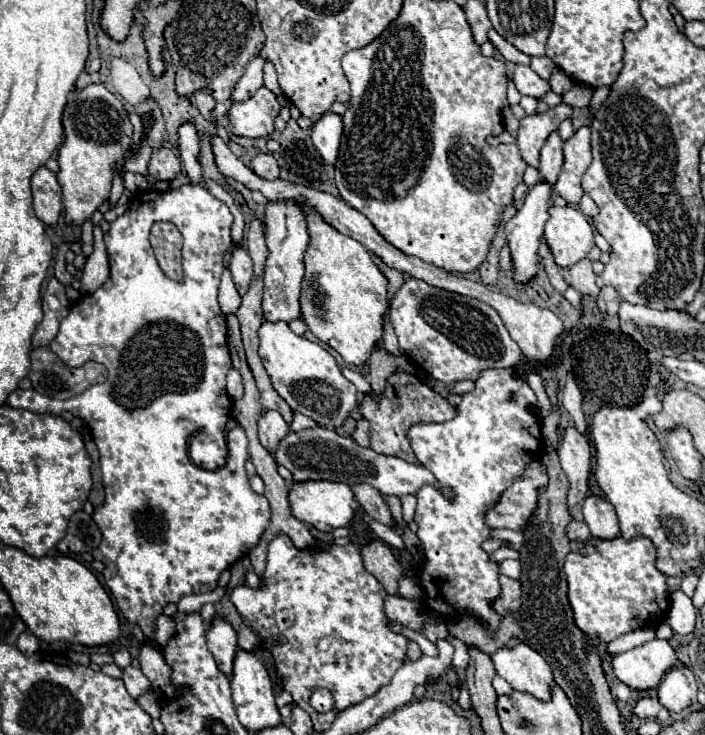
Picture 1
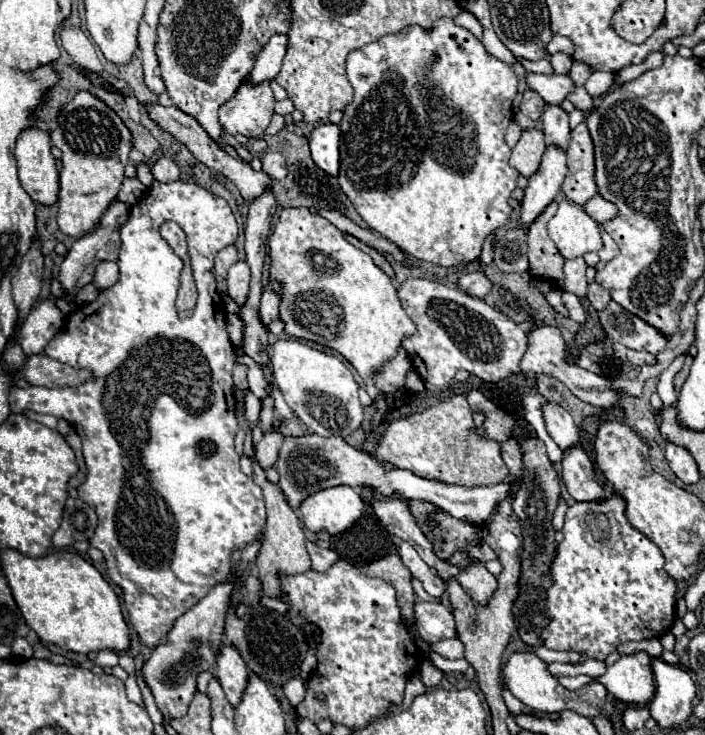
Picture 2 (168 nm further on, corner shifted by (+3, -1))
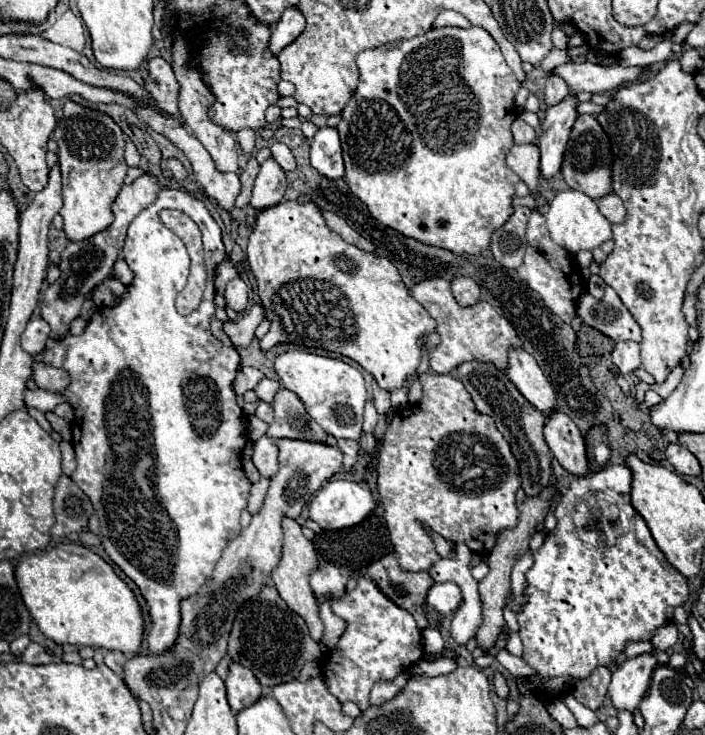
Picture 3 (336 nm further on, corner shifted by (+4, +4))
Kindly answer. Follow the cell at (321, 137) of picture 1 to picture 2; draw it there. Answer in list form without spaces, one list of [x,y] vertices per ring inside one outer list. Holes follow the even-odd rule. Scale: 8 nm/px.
[[[320,124],[312,130],[310,138],[310,152],[314,164],[324,170],[328,176],[338,176],[340,168],[340,128],[336,124]]]

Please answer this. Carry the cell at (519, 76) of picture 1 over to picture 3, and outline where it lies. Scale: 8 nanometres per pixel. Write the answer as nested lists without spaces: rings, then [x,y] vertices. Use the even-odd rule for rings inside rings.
[[[563,63],[553,69],[553,75],[561,77],[571,91],[609,93],[619,89],[627,81],[635,81],[641,75],[641,67],[601,67],[597,63]]]

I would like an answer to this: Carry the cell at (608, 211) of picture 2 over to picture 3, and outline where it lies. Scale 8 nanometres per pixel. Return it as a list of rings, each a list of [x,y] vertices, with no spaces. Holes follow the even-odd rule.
[[[609,193],[609,195],[599,197],[595,203],[597,203],[601,215],[603,215],[609,223],[621,223],[621,221],[625,219],[623,201],[621,201],[615,193]]]

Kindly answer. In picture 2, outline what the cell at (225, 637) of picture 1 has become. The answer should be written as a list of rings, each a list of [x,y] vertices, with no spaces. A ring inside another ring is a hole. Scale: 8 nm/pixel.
[[[230,644],[222,646],[216,660],[216,676],[220,686],[228,698],[228,702],[236,708],[240,704],[240,696],[244,694],[244,684],[248,684],[250,670],[246,668],[242,656]]]

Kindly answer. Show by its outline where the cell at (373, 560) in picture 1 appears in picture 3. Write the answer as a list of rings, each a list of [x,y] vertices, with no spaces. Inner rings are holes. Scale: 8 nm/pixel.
[[[385,555],[383,559],[375,561],[367,575],[379,583],[379,589],[395,603],[399,603],[399,607],[411,611],[411,615],[417,621],[419,629],[427,627],[427,619],[423,615],[423,603],[427,597],[429,587],[433,585],[433,579],[425,573],[411,573],[411,571],[403,571],[399,567],[399,561],[395,555]]]

